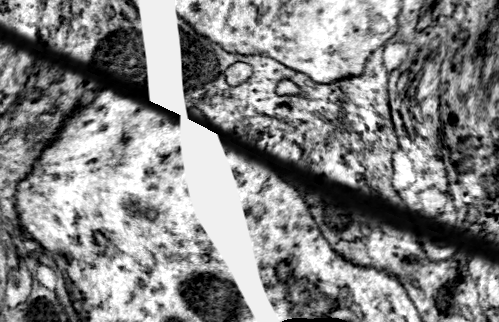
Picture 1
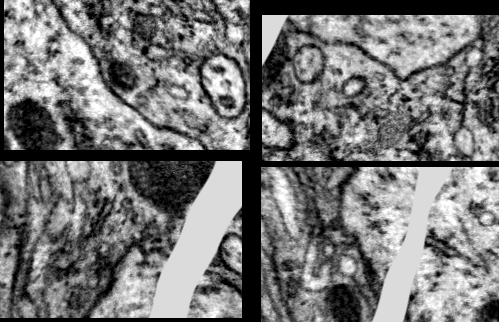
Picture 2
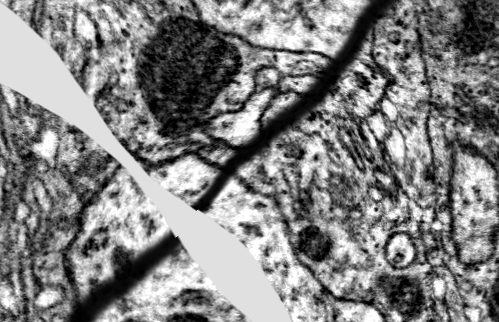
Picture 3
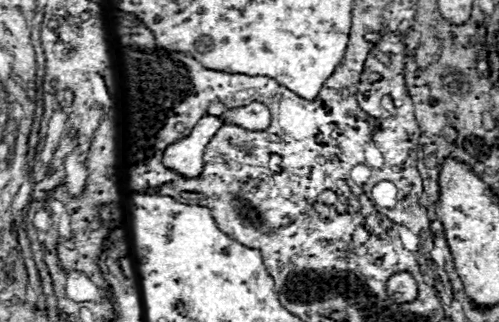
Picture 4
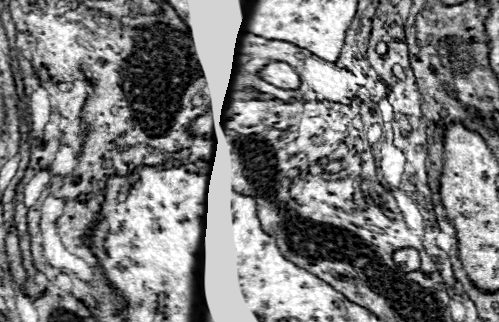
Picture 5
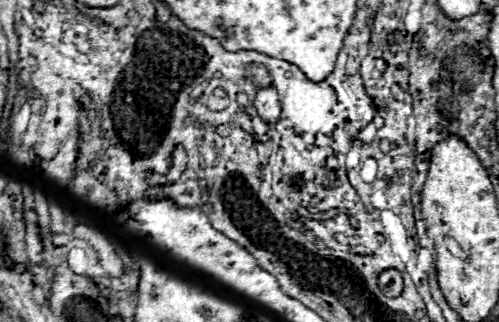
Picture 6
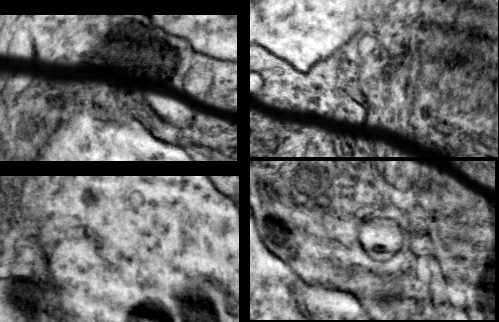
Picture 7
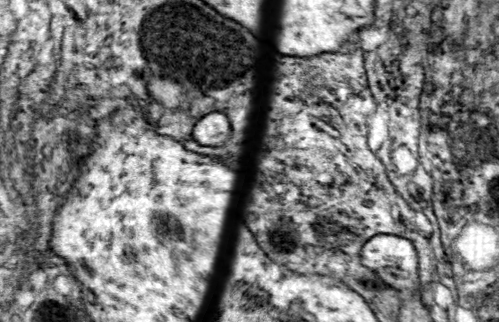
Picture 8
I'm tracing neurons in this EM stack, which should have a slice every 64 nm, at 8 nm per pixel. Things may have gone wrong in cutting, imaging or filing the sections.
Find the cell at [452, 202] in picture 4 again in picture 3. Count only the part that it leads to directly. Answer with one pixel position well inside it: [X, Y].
[476, 201]

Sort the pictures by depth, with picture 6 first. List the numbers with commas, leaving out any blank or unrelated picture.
6, 5, 4, 3, 7, 2, 1, 8

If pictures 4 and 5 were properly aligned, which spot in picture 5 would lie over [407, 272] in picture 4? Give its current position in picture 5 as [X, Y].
[412, 247]

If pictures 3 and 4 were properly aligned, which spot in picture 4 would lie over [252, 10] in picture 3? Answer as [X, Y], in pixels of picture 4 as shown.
[207, 31]

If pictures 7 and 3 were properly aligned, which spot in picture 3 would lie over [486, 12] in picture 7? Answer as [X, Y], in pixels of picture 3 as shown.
[496, 9]

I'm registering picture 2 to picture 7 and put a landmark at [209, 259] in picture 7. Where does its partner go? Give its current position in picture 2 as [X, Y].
[52, 85]

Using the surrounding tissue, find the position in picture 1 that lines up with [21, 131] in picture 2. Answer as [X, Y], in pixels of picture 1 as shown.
[205, 311]

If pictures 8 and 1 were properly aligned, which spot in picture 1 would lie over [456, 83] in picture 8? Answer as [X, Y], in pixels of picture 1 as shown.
[470, 112]

